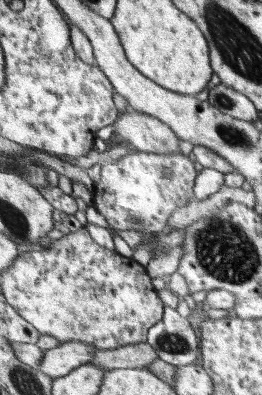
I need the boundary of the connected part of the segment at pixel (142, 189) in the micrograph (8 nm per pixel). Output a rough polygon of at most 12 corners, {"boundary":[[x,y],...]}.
{"boundary":[[133,150],[101,167],[112,232],[168,235],[195,198],[191,155]]}

